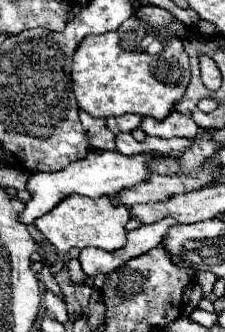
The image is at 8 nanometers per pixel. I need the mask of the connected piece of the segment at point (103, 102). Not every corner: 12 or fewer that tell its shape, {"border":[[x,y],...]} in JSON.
{"border":[[132,16],[74,54],[78,106],[164,120],[190,84],[178,34]]}

